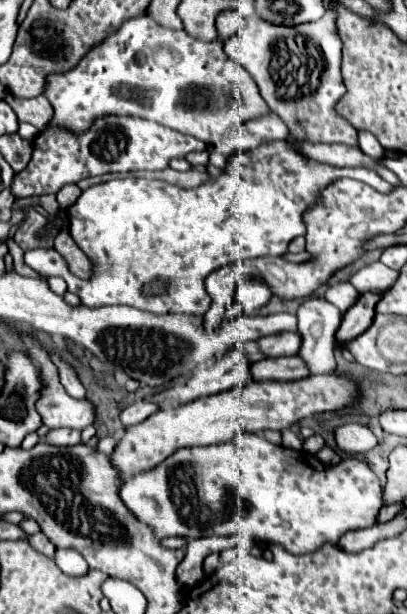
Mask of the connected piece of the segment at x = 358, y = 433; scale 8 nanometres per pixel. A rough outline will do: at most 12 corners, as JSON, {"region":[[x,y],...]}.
{"region":[[362,424],[336,428],[344,452],[366,452],[378,444]]}

